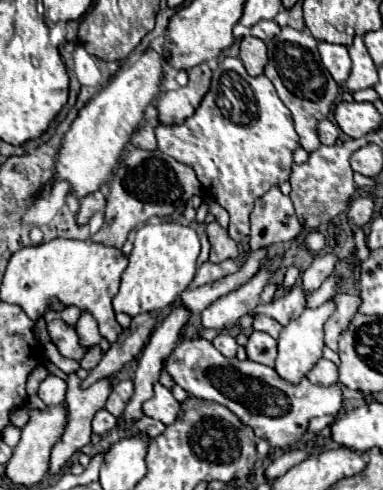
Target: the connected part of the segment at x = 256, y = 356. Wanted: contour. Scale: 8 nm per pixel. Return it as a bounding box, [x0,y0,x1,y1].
[246,332,276,368]

